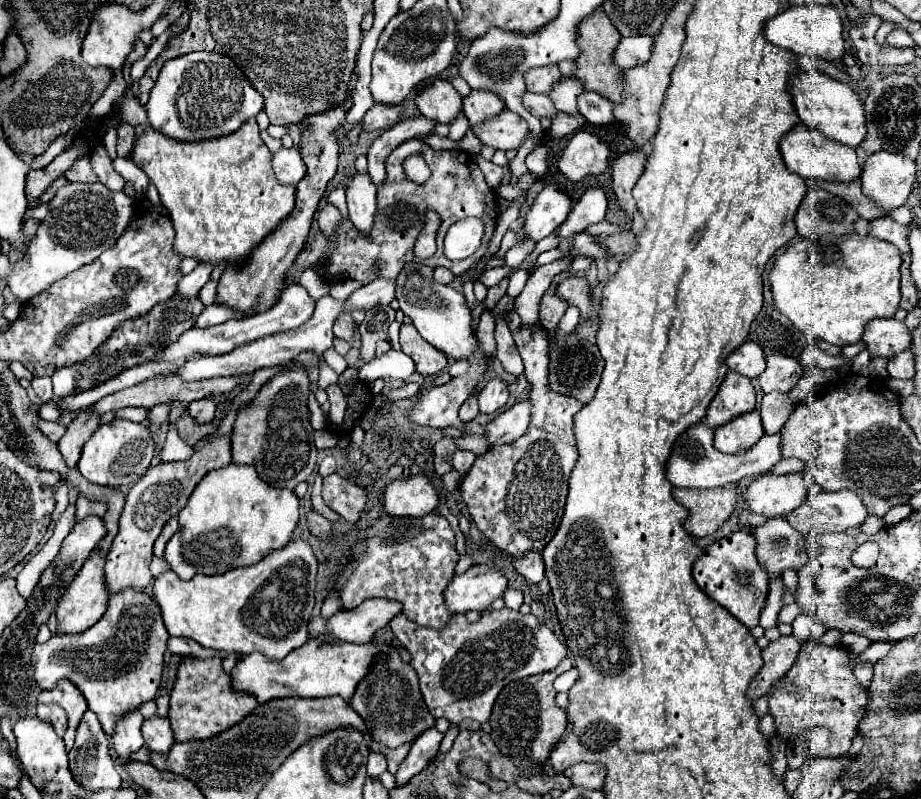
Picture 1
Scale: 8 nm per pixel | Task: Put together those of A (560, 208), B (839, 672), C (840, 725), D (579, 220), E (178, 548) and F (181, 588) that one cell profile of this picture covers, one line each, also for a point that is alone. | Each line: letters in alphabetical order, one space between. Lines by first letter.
A
B C
D
E
F

